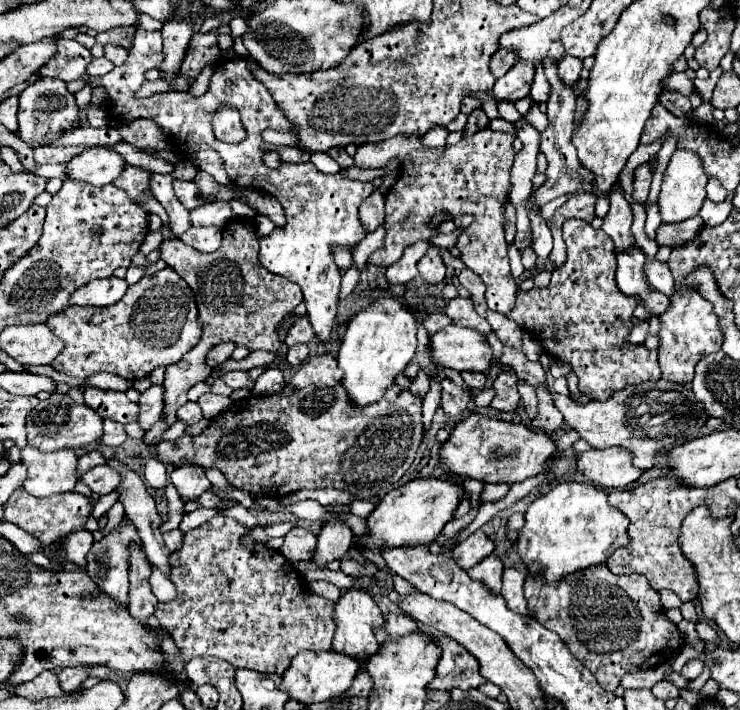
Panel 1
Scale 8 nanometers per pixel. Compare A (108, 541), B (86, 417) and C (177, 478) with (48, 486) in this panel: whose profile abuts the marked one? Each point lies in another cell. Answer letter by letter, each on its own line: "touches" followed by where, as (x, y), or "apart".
A: apart
B: touches (48, 451)
C: apart

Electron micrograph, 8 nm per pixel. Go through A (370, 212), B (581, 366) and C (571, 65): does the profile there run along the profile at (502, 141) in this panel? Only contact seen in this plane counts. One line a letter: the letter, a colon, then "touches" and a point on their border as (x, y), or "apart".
A: touches (384, 206)
B: touches (514, 302)
C: apart

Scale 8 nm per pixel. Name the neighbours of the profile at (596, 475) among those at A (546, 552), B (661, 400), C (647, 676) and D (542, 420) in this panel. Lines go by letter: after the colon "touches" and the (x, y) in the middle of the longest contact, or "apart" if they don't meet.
A: touches (598, 485)
B: touches (626, 449)
C: apart
D: apart

